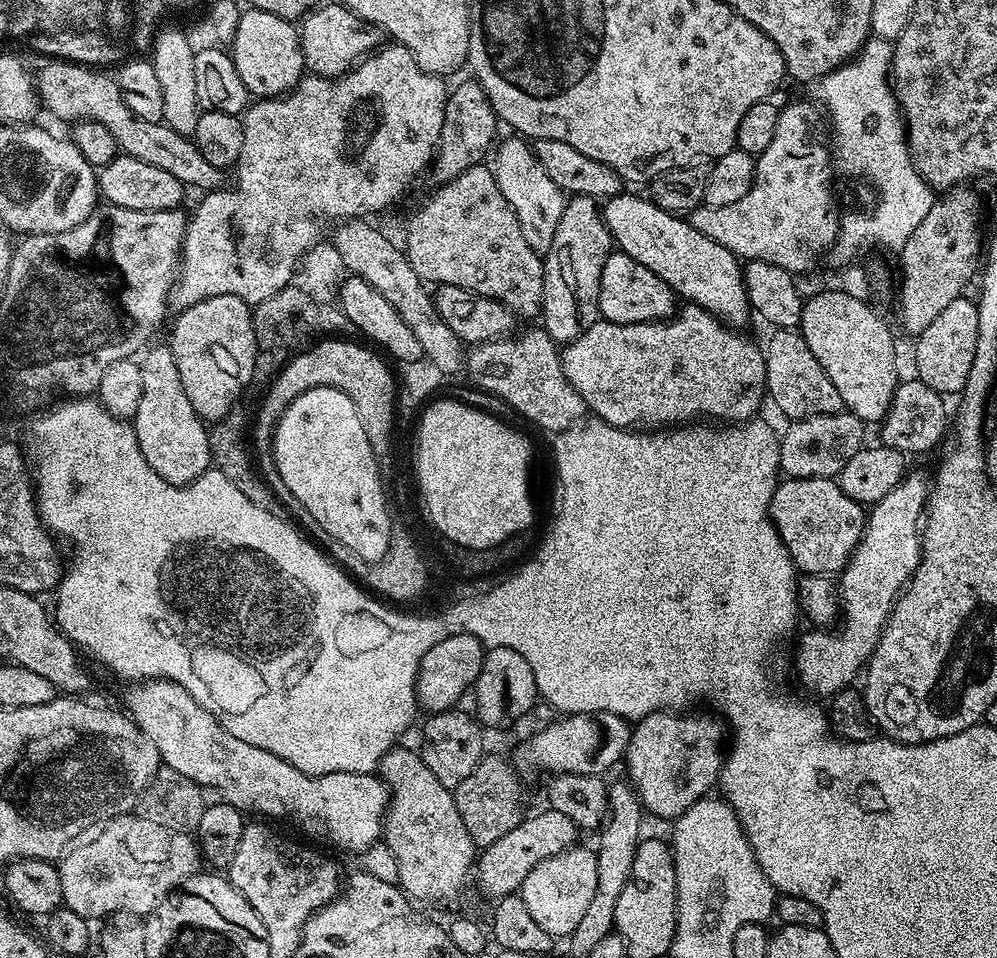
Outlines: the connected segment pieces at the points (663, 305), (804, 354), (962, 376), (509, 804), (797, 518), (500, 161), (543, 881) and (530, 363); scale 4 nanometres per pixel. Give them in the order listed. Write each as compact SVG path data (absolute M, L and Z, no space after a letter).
M613 250L602 266L600 279L600 315L619 324L648 324L652 320L669 319L677 311L678 297L654 270L646 270L642 262L634 262L624 252Z
M778 328L771 333L768 345L763 345L764 365L766 366L766 392L776 403L776 408L789 421L814 418L818 414L834 414L845 411L834 382L826 378L826 370L818 366L818 358L810 354L810 346L802 339L799 331L791 328Z
M967 295L959 296L954 302L926 326L915 337L916 372L919 380L941 394L959 394L966 386L966 374L972 365L972 355L978 334L978 310L976 300Z
M486 754L469 777L455 788L458 814L462 814L466 832L478 848L496 842L523 820L524 792L519 779L521 777L509 761Z
M784 478L768 507L770 518L801 573L839 574L864 539L866 508L850 498L832 478Z
M508 134L495 145L496 164L494 171L498 190L502 190L502 198L510 202L514 214L518 218L518 226L522 226L522 238L530 242L535 252L547 253L548 248L554 242L554 230L558 230L558 218L562 218L562 210L566 203L565 193L542 170L538 162L533 145L527 139L516 134Z
M573 846L562 854L554 854L534 870L524 880L519 895L530 909L530 915L554 938L567 938L572 935L574 926L586 915L590 902L594 899L594 890L598 887L598 862L591 847Z
M540 326L516 335L475 345L467 353L466 372L478 387L497 392L514 411L521 412L530 423L545 428L548 434L565 432L579 425L586 416L584 400L578 390L570 386L562 370L556 341Z

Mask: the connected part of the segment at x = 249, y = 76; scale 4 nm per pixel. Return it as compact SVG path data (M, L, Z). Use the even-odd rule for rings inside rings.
M254 7L240 13L230 55L242 82L246 82L246 90L256 98L283 96L293 91L306 72L297 25Z

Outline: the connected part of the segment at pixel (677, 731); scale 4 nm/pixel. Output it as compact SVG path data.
M655 712L635 721L626 753L629 776L627 779L636 789L641 805L649 817L661 816L662 819L668 820L667 822L675 821L676 817L686 814L686 810L690 810L694 802L705 799L711 793L708 792L711 788L717 787L720 768L724 765L726 755L725 725L715 715L712 715L713 717L692 715L696 714Z

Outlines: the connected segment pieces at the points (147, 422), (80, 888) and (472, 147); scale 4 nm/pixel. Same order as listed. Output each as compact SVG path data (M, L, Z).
M171 347L151 348L143 353L140 364L142 398L134 417L136 437L146 462L154 466L159 476L171 484L189 484L213 467L210 432L194 406L190 406L190 398L186 398Z
M140 814L113 816L101 828L104 829L97 836L90 837L85 844L77 843L69 847L58 861L62 878L63 907L78 914L83 920L100 922L114 912L129 912L147 918L159 906L163 897L175 893L184 881L196 875L201 867L200 849L187 832L172 832L169 828L157 824L151 825L149 830L143 815Z
M467 78L468 80L464 80L460 85L455 89L454 87L449 91L448 101L446 102L446 110L444 111L444 121L442 122L442 134L440 135L440 140L436 144L436 154L432 158L432 162L430 165L430 173L432 172L432 180L433 185L441 186L444 184L450 183L454 178L458 178L458 174L462 174L466 170L470 170L475 166L475 164L484 164L486 158L484 155L489 155L490 149L497 143L498 135L496 136L496 127L498 127L498 121L496 119L496 112L490 106L490 98L486 98L486 90L482 90L482 86L477 84L475 79Z

